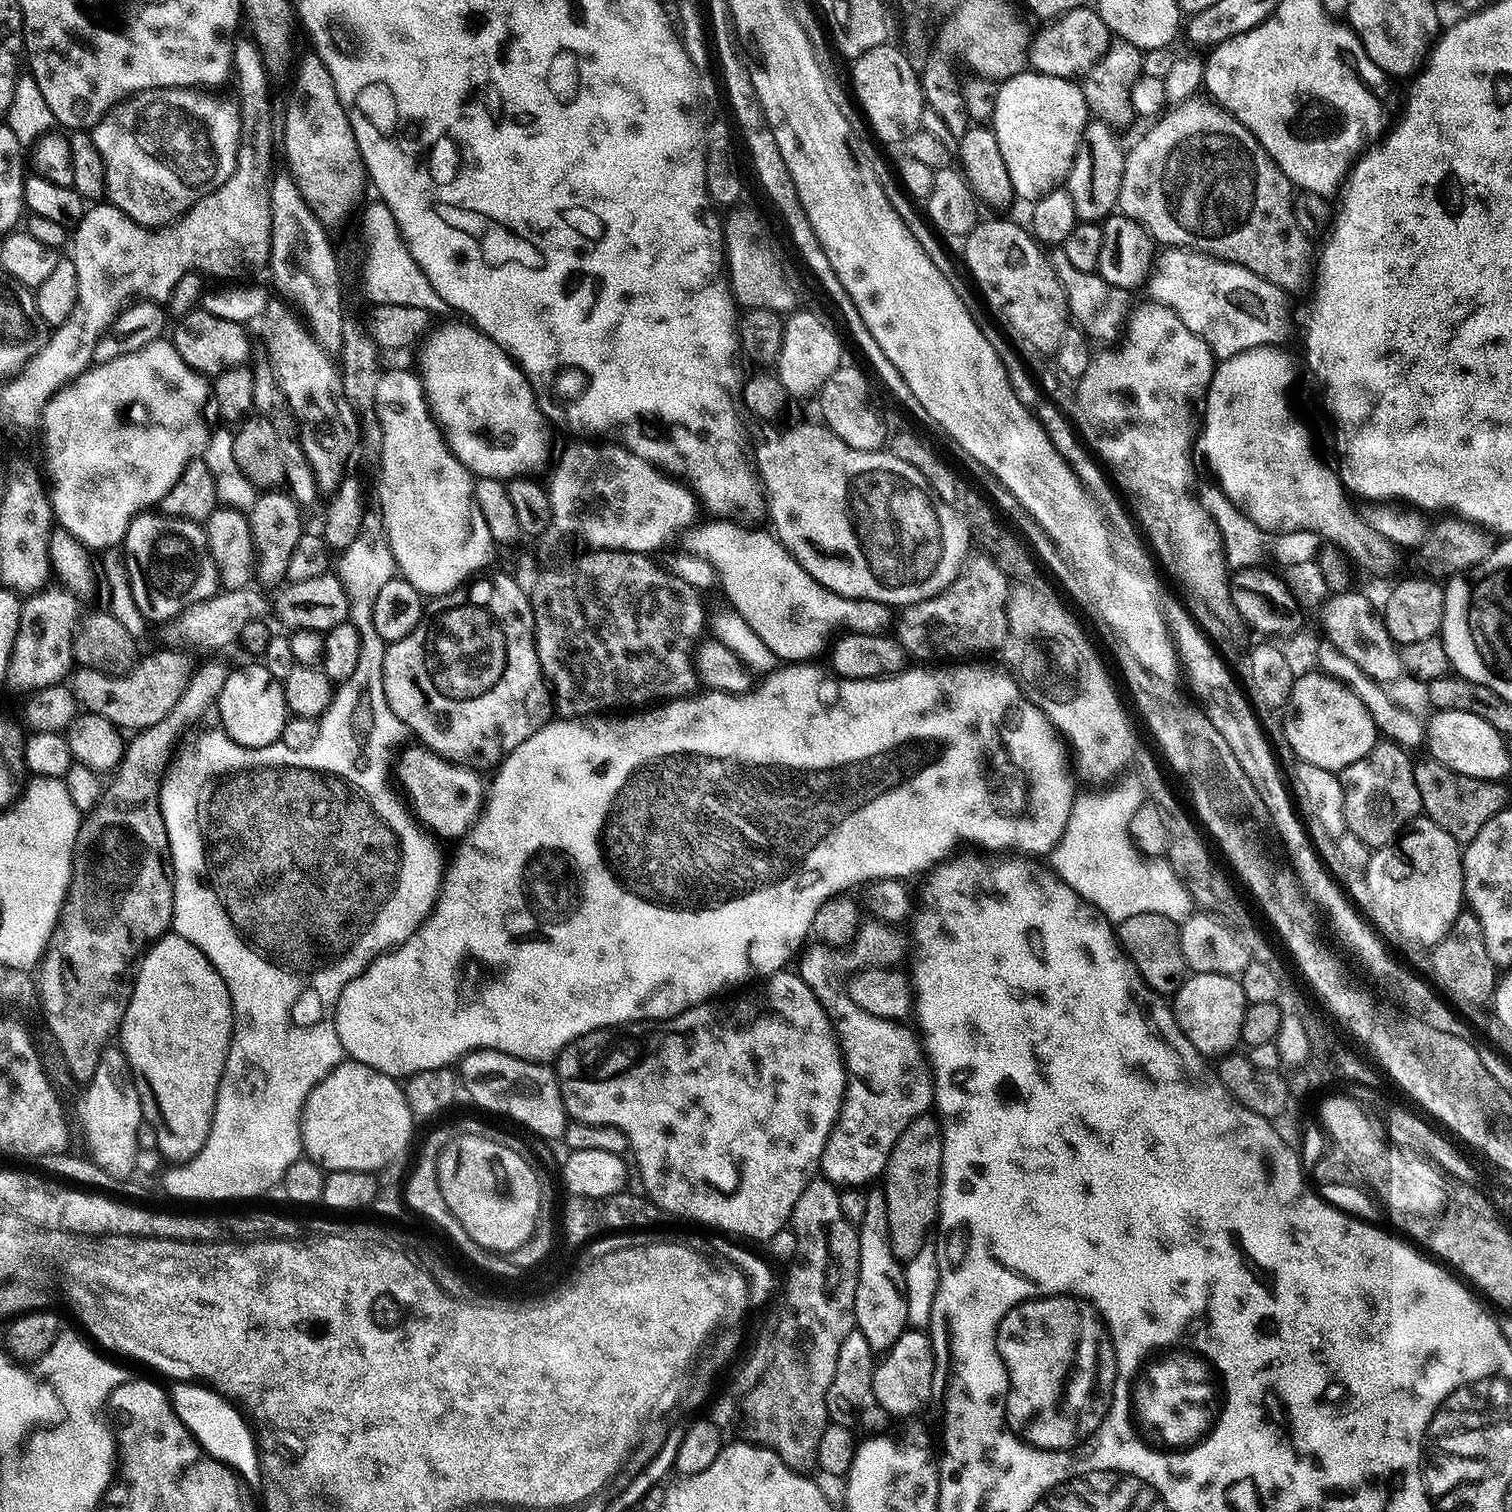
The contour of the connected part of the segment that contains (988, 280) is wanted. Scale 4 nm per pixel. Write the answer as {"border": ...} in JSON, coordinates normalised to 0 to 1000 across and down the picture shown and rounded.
{"border":[[[669,144],[649,145],[646,151],[637,157],[636,161],[638,172],[643,179],[642,185],[644,188],[646,185],[645,190],[653,206],[670,223],[675,222],[681,229],[688,233],[698,233],[704,219],[708,216],[706,195],[695,171],[682,153],[672,149]]]}

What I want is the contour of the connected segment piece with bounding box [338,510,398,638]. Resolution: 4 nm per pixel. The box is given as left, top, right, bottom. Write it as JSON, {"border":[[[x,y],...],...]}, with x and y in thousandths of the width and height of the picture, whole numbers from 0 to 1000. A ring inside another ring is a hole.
{"border":[[[243,338],[240,341],[240,349],[230,361],[225,366],[225,376],[224,380],[230,396],[230,410],[238,419],[242,422],[243,418],[247,417],[247,396],[250,396],[250,390],[255,388],[263,380],[262,370],[253,351],[253,341],[251,338]]]}

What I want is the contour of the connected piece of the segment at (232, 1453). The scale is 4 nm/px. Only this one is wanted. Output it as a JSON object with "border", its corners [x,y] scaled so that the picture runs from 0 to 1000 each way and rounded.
{"border":[[[116,913],[112,919],[112,923],[116,931],[116,934],[121,942],[126,945],[126,948],[132,954],[133,958],[143,966],[147,966],[163,981],[171,985],[173,983],[173,970],[172,969],[171,958],[169,956],[169,948],[164,942],[161,935],[153,927],[146,921],[141,920],[137,916],[129,913]]]}

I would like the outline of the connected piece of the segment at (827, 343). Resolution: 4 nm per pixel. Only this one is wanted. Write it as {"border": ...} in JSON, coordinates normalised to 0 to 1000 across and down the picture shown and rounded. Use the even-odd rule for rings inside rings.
{"border":[[[526,205],[519,211],[517,234],[515,239],[515,249],[522,263],[537,262],[542,260],[543,255],[557,242],[556,225],[553,220],[545,212],[537,206]]]}

